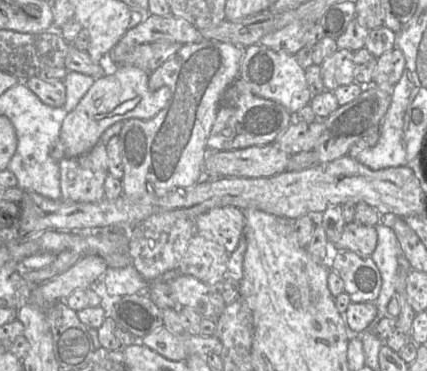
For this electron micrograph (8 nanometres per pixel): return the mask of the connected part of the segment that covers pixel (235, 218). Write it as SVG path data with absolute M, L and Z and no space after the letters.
M234 206L213 208L194 219L195 233L222 245L231 254L245 226L244 211Z

